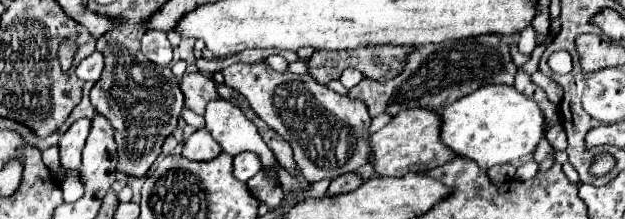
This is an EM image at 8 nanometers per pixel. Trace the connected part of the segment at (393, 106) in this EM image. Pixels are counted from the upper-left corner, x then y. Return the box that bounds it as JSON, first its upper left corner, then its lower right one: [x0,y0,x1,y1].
[349,34,517,118]

